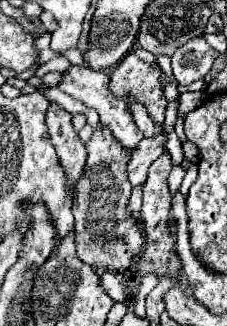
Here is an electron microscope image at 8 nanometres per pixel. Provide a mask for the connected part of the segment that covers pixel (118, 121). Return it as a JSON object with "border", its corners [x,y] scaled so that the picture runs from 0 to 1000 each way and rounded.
{"border":[[[326,206],[308,212],[300,224],[282,224],[291,248],[264,255],[264,273],[291,279],[300,291],[317,291],[326,304],[361,310],[370,322],[388,328],[414,328],[441,353],[441,371],[458,371],[458,383],[476,383],[493,396],[493,408],[511,408],[511,426],[564,457],[564,463],[590,463],[608,451],[608,439],[626,433],[626,402],[599,390],[590,365],[581,365],[581,347],[564,340],[564,322],[546,304],[511,298],[493,279],[485,279],[485,236],[449,218],[405,218],[405,212],[352,212],[352,206]]]}

